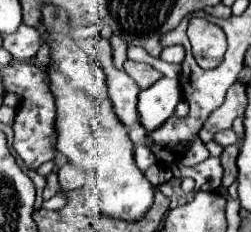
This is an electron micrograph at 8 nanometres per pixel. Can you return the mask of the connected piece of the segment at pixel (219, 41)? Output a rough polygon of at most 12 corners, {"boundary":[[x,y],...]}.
{"boundary":[[192,17],[188,37],[203,69],[223,61],[226,35],[208,19]]}

